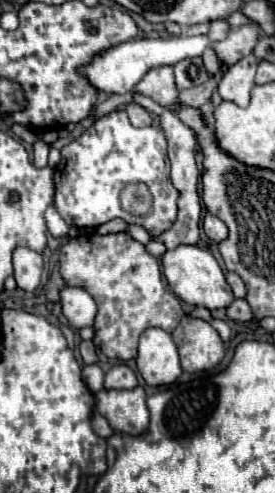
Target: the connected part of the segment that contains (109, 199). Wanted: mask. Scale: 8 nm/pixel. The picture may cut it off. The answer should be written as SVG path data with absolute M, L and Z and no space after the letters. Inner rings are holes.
M116 109L98 119L78 139L62 147L62 161L54 169L54 207L70 227L94 229L112 219L124 219L128 225L142 225L150 235L170 229L178 215L178 189L168 179L168 155L164 131L156 125L134 127L124 109ZM128 183L146 183L154 195L154 209L146 217L128 215L120 207L120 191Z

